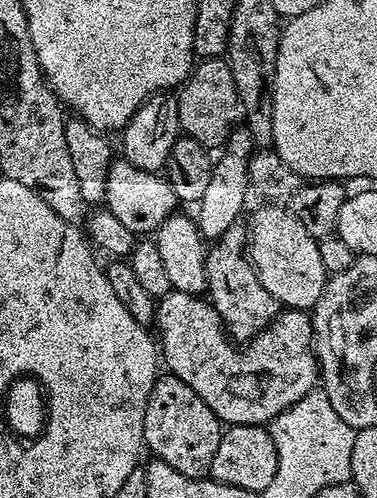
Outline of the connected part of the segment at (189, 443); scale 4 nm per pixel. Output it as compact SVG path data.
M169 374L159 375L144 410L144 444L149 451L150 448L154 451L157 459L168 462L172 470L180 470L185 476L205 477L212 466L216 446L220 446L223 431L222 421L208 410L204 398L200 398L188 382L180 382L180 378Z

